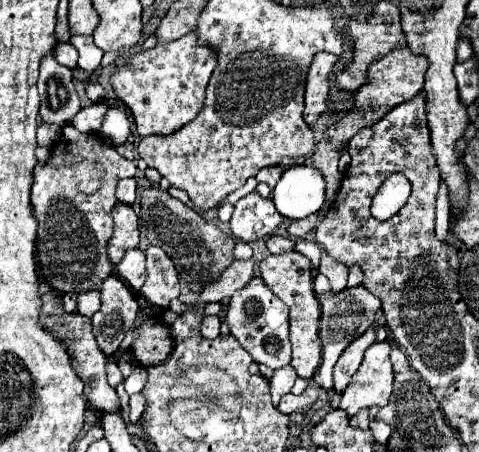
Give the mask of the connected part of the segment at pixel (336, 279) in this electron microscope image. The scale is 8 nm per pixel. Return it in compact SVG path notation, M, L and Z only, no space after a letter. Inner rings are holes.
M322 251L322 261L320 261L320 267L318 271L322 275L326 275L330 279L330 285L332 285L332 291L342 291L346 287L346 281L348 281L348 267L336 259L332 259L326 251Z

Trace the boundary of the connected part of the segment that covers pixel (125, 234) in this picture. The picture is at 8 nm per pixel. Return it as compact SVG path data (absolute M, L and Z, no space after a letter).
M118 203L112 209L114 219L114 235L108 241L108 257L114 265L120 263L126 249L138 247L138 217L130 205Z

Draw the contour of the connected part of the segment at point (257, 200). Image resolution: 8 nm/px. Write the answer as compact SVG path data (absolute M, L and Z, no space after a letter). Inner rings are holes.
M250 193L236 203L230 227L238 239L252 243L262 237L274 235L282 221L284 217L280 217L272 199L262 199L258 193Z

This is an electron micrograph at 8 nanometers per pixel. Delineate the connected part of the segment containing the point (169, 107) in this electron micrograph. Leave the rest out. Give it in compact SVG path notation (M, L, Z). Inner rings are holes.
M188 33L164 47L138 51L130 59L116 67L110 85L116 97L132 111L136 131L146 135L168 135L190 123L204 107L204 95L212 71L218 65L216 51L208 43L198 43L196 33Z

